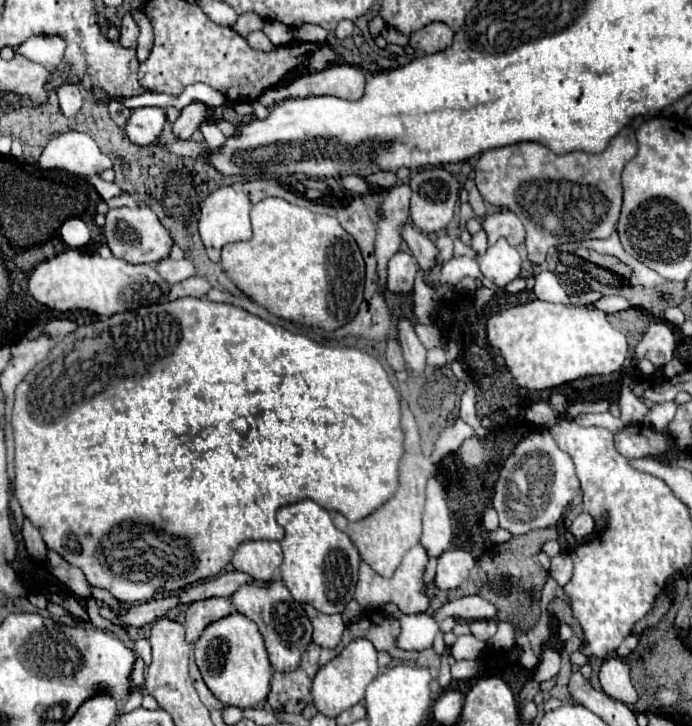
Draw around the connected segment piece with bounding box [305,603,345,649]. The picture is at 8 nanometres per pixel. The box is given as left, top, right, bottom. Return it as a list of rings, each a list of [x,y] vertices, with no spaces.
[[[311,603],[305,605],[305,611],[313,623],[313,643],[317,643],[321,647],[329,647],[329,649],[335,647],[341,641],[341,635],[345,629],[341,615],[339,613],[335,613],[335,615],[321,613]]]

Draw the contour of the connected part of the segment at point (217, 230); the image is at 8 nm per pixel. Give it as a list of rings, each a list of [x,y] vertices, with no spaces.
[[[219,187],[201,205],[199,235],[205,247],[221,249],[227,243],[249,241],[251,201],[237,187]]]

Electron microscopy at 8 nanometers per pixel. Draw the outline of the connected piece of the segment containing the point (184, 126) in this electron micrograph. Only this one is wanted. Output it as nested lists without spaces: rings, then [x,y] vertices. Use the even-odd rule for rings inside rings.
[[[193,101],[187,107],[183,107],[181,109],[181,115],[173,123],[173,133],[177,137],[181,137],[181,139],[189,139],[193,135],[193,131],[205,119],[205,109],[215,109],[215,107],[209,107],[209,105],[201,103],[201,101]]]

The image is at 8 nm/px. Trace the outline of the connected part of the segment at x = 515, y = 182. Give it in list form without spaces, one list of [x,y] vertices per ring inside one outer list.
[[[623,127],[601,153],[573,151],[567,155],[555,155],[541,143],[515,143],[507,147],[497,147],[481,153],[475,165],[475,185],[485,201],[497,207],[513,211],[525,227],[527,257],[531,263],[543,263],[549,247],[557,247],[571,241],[583,239],[607,239],[617,225],[621,211],[621,171],[629,159],[637,153],[637,139],[631,127]]]

